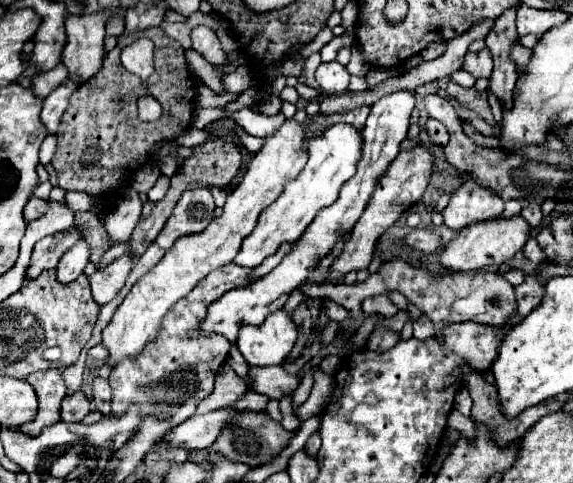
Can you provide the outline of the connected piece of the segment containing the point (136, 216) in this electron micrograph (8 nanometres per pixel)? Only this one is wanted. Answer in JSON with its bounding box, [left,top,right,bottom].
[104,190,142,242]

